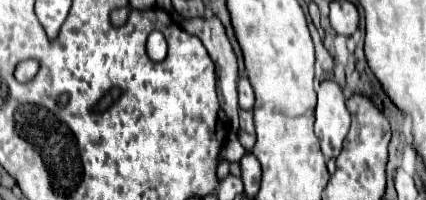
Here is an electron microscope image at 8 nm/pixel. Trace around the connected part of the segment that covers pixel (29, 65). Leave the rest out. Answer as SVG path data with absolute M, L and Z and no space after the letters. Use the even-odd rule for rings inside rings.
M36 59L24 61L24 63L20 63L20 65L16 67L16 79L18 79L18 81L22 81L22 83L30 81L30 79L38 73L38 67L40 67L40 63L38 63ZM20 65L22 65L22 67L20 67Z

